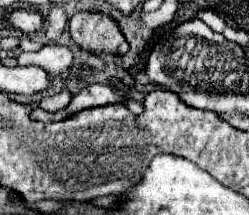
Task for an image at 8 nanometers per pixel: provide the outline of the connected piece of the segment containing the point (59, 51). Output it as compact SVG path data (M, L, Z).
M47 44L37 52L21 52L21 56L17 58L19 66L39 66L43 70L49 70L49 74L61 78L69 76L71 62L73 56L69 47L55 44Z

